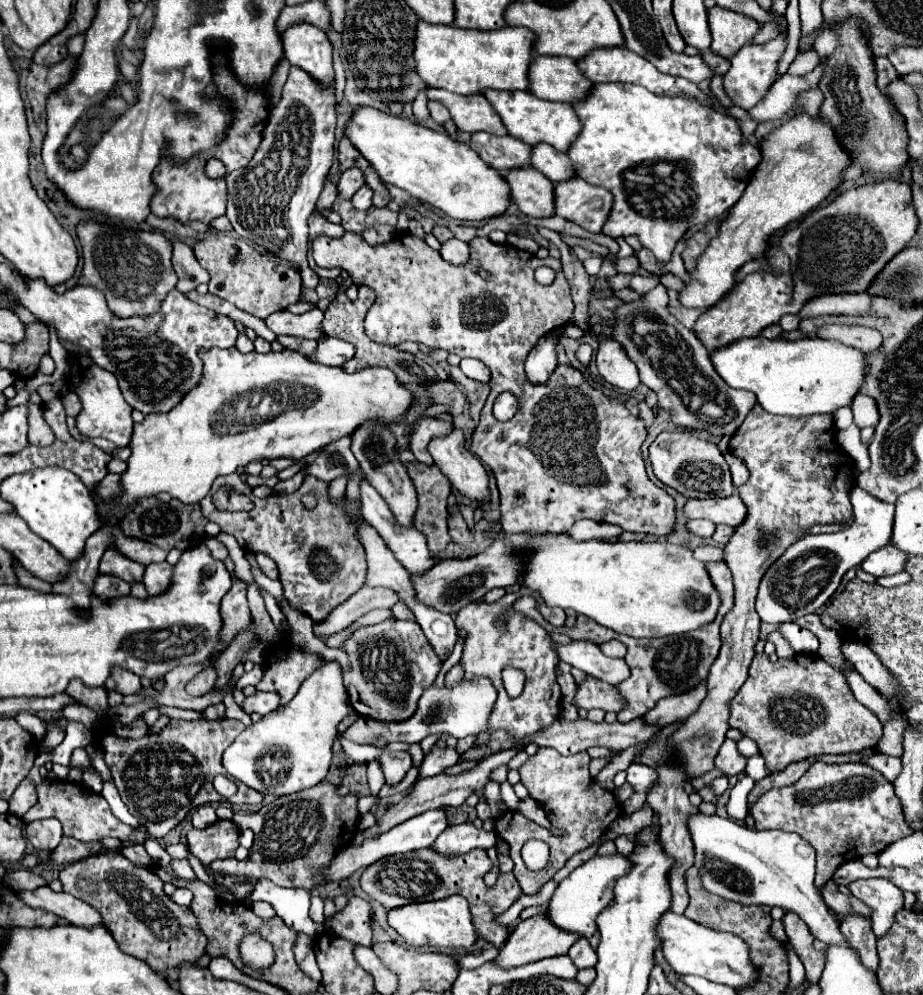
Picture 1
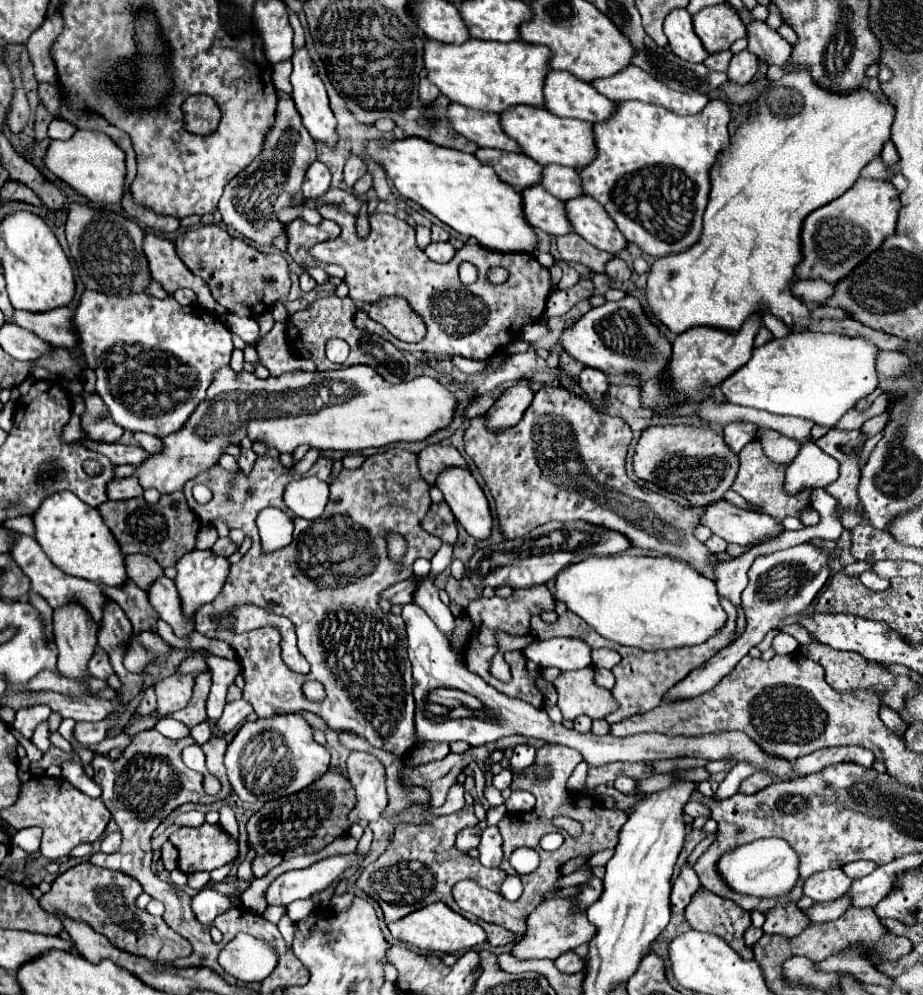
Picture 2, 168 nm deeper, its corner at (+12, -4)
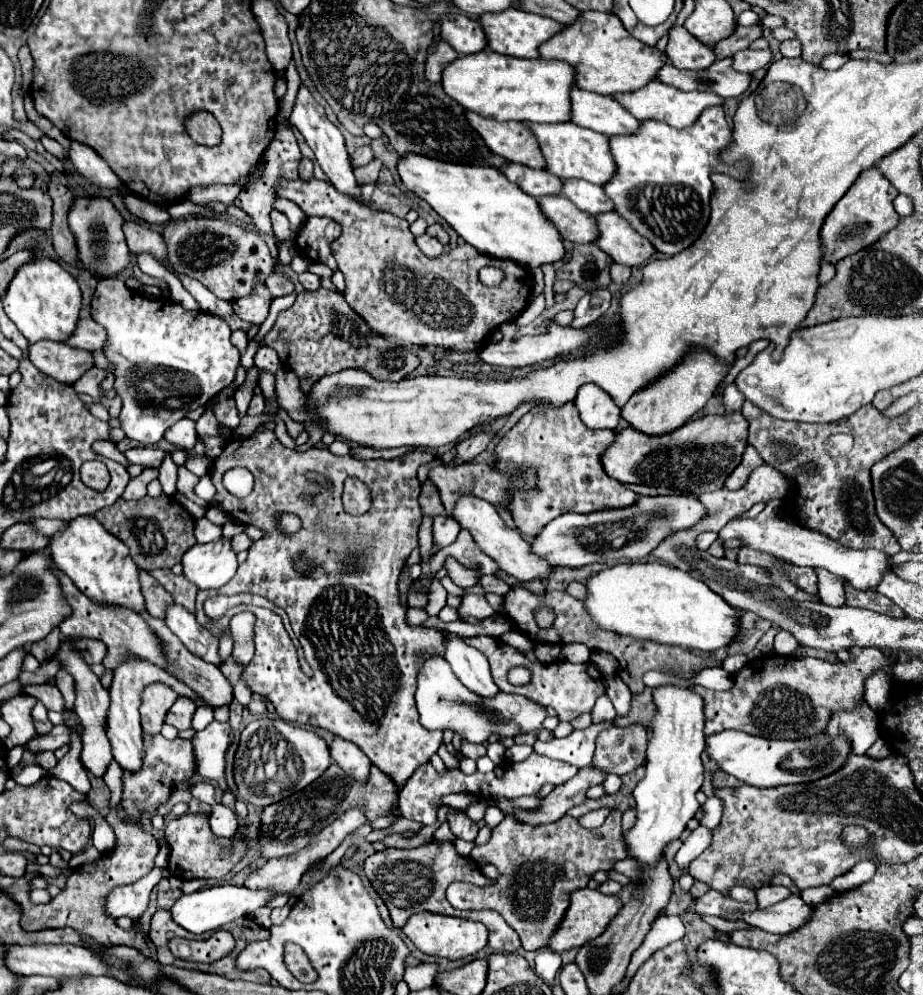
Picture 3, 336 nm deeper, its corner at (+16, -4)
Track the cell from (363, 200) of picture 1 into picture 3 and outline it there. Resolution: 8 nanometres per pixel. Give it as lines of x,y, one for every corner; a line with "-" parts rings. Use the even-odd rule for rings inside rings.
374,158
370,164
356,168
354,174
356,174
358,184
376,184
380,170
382,170
382,162
378,158

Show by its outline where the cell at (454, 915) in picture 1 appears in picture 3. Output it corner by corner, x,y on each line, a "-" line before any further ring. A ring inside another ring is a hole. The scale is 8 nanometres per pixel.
420,912
412,916
402,932
412,940
412,944
422,950
424,954
430,956
440,956
448,960
462,960
466,956
472,956
480,952
488,944
488,930
484,924
474,922
474,920
464,920
464,918
450,918
442,914
430,914
430,912

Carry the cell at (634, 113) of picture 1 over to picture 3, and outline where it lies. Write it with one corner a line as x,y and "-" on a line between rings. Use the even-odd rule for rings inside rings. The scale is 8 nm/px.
720,106
704,110
694,126
684,130
654,120
640,122
636,134
610,138
616,174
604,186
604,192
616,204
616,212
626,218
636,232
652,240
652,246
660,254
674,256
692,246
708,224
710,198
714,194
710,174
720,172
736,180
750,176
750,164
746,160
728,164
720,158
728,144
732,144
732,130

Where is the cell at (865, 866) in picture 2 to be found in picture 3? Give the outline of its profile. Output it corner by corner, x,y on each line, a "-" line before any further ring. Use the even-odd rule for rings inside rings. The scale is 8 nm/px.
862,860
862,862
856,862
854,868
852,868
850,872
846,872
846,874
834,878
834,880
830,882
830,886
832,886
836,892
852,890
852,888
864,884
870,876
874,876
874,872
876,872
874,862
870,862
870,860

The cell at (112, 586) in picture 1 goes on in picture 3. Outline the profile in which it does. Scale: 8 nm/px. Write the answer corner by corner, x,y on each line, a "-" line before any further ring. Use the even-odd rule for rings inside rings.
128,658
124,660
116,670
114,670
114,680
110,686
110,710
108,710
108,730
106,736
110,738
112,744
112,752
114,752
114,760
120,764
120,768
124,772
138,772
142,768
142,758
144,758
144,744
142,744
142,726
140,726
140,716
138,716
138,708
140,708
140,694
142,690
152,684
152,682
162,682
168,684
172,690
178,692
178,696
196,700
196,704
204,704
204,700
200,700
200,696
184,686
180,680
174,680
172,674
168,674
166,670
144,662
144,660
136,660
136,658

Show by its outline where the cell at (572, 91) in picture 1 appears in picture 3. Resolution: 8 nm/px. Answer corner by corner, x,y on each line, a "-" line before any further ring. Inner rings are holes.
572,88
572,122
606,136
626,136
640,128
640,122
612,96
600,96

